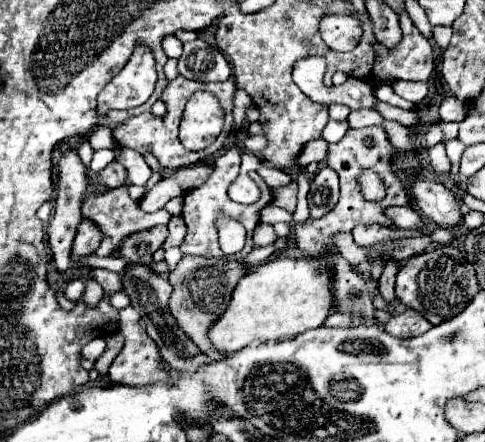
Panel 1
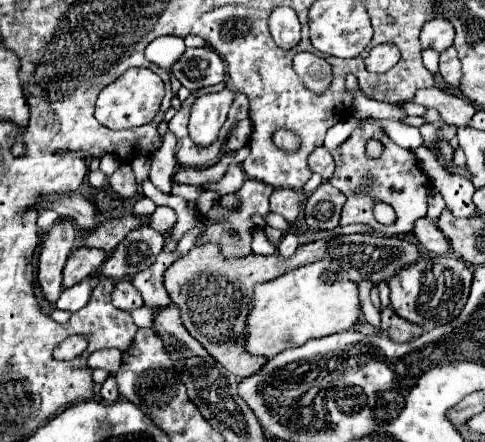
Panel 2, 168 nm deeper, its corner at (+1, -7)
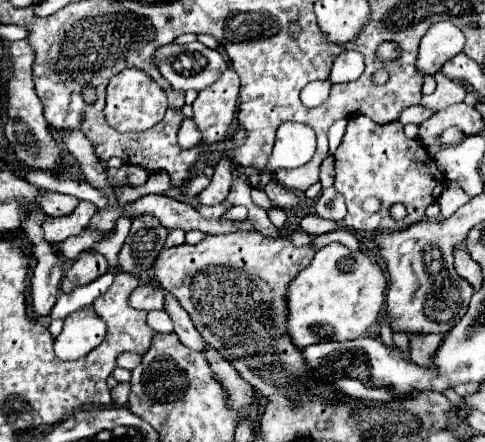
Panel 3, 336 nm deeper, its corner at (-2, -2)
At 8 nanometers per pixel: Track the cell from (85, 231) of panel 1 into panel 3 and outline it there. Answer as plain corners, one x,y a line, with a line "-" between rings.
84,251
78,255
78,259
66,271
66,275
60,283
60,289
62,289
62,293
72,291
72,287
80,287
84,283
90,283
92,279
104,275
106,271
108,271
108,263
106,263
104,255

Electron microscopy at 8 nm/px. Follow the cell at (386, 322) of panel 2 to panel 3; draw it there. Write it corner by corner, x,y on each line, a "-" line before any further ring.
410,335
410,357
420,367
432,367
432,355
444,341
444,335

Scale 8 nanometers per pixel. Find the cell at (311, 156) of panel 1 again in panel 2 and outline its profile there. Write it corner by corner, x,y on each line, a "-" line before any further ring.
319,146
309,154
309,168
311,168
311,172
321,174
323,180
331,178
331,174
333,174
333,158
331,158
331,154
329,154
329,150
325,146

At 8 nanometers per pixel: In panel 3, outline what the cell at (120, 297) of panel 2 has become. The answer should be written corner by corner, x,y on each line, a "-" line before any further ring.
144,285
138,287
132,297
130,297
130,305
134,309
144,309
144,311
152,311
152,309
164,309
164,291
160,291
158,287
152,285

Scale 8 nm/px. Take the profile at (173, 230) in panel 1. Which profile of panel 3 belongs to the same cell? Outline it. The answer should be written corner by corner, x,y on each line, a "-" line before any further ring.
200,175
200,177
192,179
192,181
186,185
186,191
188,191
188,195
196,195
196,193
200,193
204,187
208,187
208,183
210,183
210,179
208,179
206,175

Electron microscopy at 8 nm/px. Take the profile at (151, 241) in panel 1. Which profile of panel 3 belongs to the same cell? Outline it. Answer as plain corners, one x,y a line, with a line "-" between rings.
142,215
132,221
132,229
120,251
120,269
142,277
148,273
158,253
164,249
168,229
152,215

